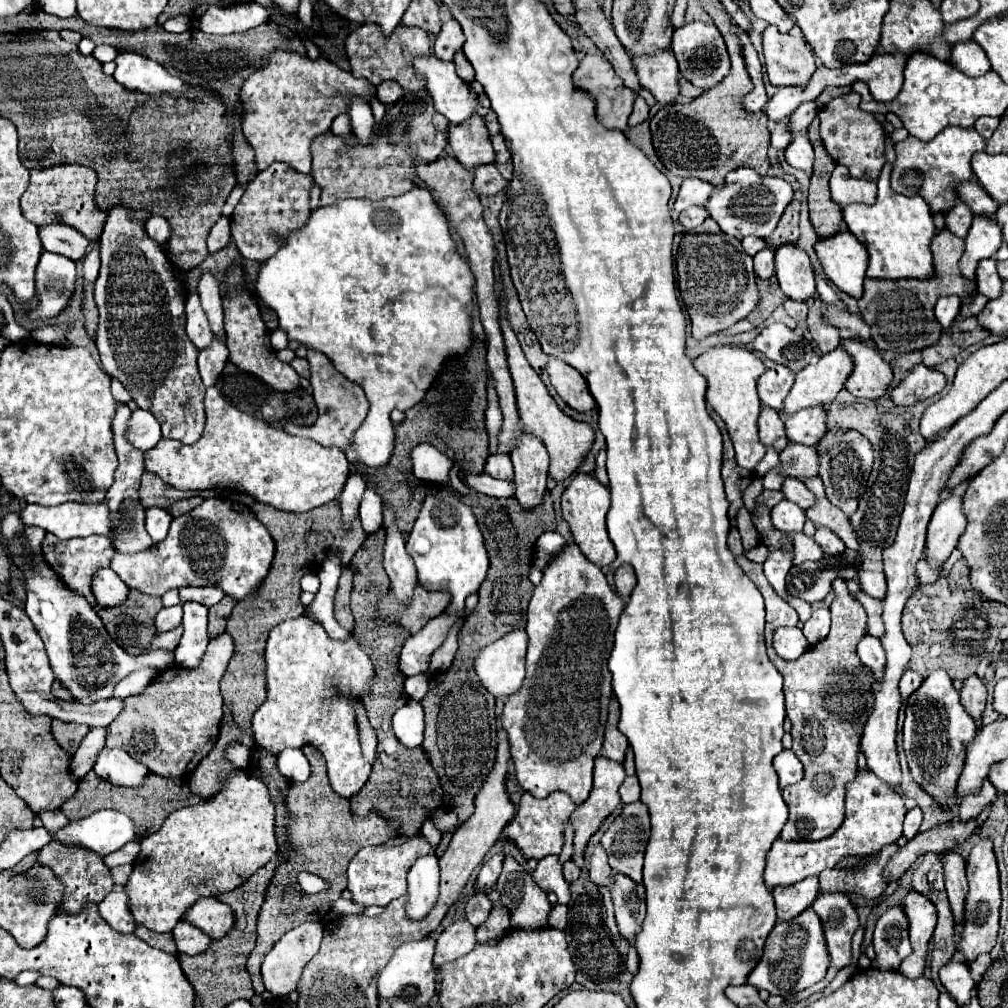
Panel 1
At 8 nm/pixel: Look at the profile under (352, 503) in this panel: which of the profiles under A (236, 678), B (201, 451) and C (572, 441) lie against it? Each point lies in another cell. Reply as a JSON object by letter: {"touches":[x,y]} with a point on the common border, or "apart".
{"A":{"touches":[341,510]},"B":{"touches":[344,484]},"C":"apart"}

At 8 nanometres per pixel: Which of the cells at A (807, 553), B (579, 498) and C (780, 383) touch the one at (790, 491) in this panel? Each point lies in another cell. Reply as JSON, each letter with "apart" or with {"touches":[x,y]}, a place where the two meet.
{"A":"apart","B":"apart","C":"apart"}

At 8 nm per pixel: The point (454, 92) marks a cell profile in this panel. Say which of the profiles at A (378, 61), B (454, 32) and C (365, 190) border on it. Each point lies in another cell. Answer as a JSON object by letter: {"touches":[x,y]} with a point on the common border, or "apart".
{"A":{"touches":[418,73]},"B":{"touches":[440,58]},"C":{"touches":[434,107]}}

